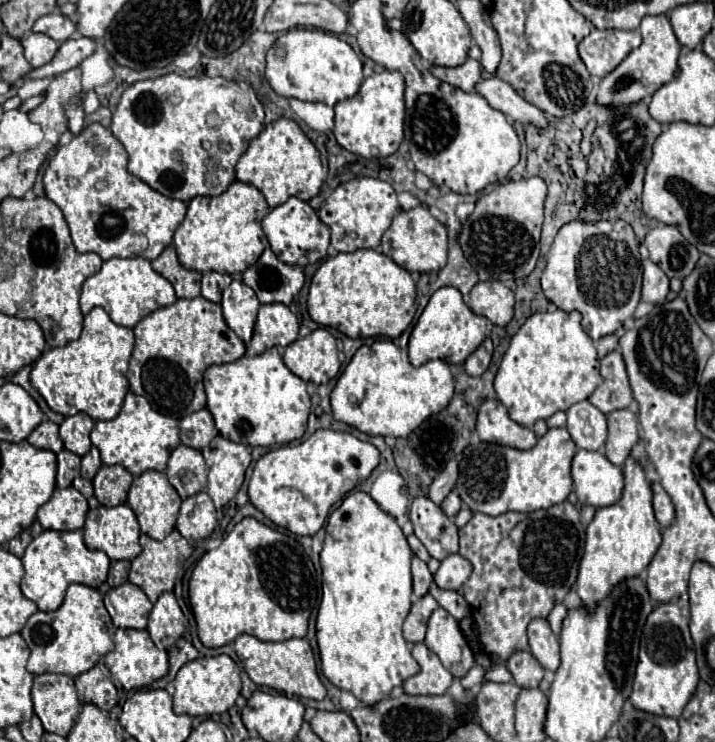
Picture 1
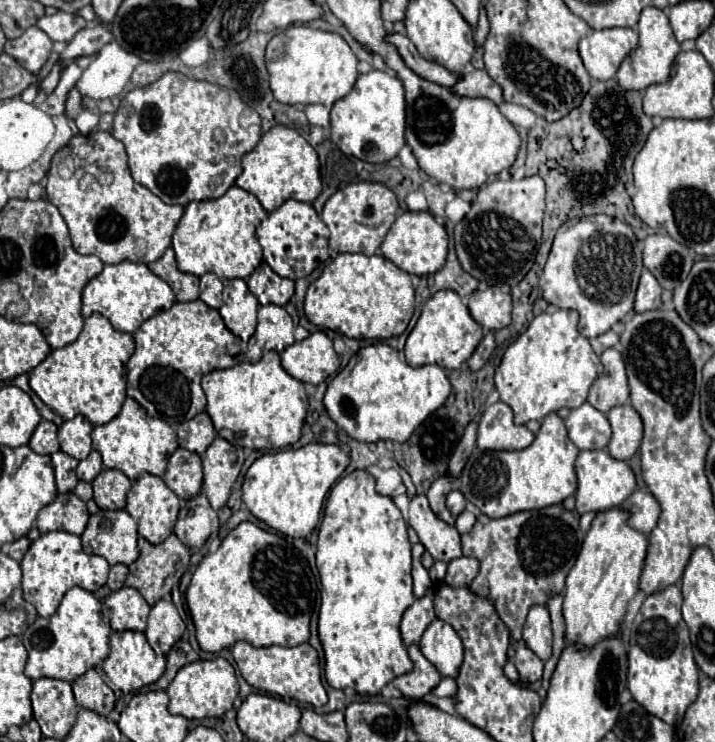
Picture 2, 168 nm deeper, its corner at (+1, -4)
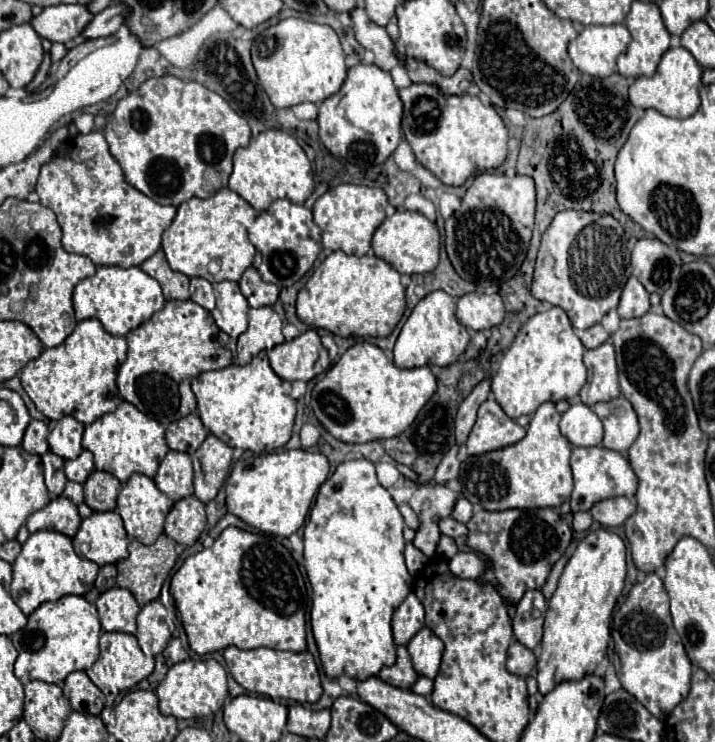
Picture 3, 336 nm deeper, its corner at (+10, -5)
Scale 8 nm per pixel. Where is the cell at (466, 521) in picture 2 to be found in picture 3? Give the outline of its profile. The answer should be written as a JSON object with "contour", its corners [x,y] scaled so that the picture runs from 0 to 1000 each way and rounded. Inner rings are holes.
{"contour":[[[643,671],[635,682],[635,690],[632,690],[632,698],[652,706],[657,698],[660,698],[660,679],[652,674],[652,671]]]}

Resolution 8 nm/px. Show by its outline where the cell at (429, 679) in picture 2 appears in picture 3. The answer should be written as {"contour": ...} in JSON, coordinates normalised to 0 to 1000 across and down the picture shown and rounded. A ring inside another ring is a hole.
{"contour":[[[557,871],[554,895],[543,898],[543,900],[534,900],[529,914],[554,925],[554,927],[562,927],[562,930],[573,930],[579,925],[579,919],[585,916],[585,908],[576,898],[576,889],[573,889],[573,881],[571,881],[568,871]]]}

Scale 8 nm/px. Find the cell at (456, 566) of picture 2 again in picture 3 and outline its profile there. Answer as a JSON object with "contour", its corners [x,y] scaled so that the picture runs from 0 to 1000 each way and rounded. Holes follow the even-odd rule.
{"contour":[[[641,744],[629,757],[629,771],[638,779],[669,779],[677,771],[677,755],[666,744]]]}

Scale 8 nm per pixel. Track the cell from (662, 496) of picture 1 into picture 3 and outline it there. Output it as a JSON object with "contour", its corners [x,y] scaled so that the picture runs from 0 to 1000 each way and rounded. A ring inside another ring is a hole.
{"contour":[[[853,671],[836,677],[825,690],[831,701],[839,704],[842,709],[859,712],[859,709],[870,709],[890,690],[890,679],[878,671]]]}

